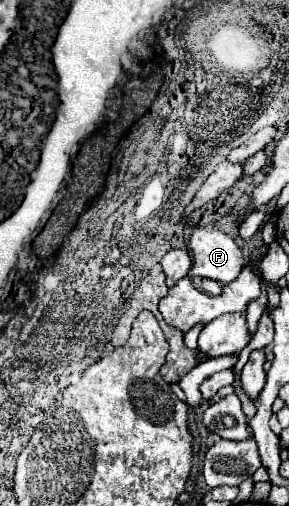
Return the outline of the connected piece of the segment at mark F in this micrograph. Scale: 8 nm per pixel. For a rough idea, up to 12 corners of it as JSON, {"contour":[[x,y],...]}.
{"contour":[[198,227],[190,273],[226,285],[244,267],[242,249],[218,229]]}

